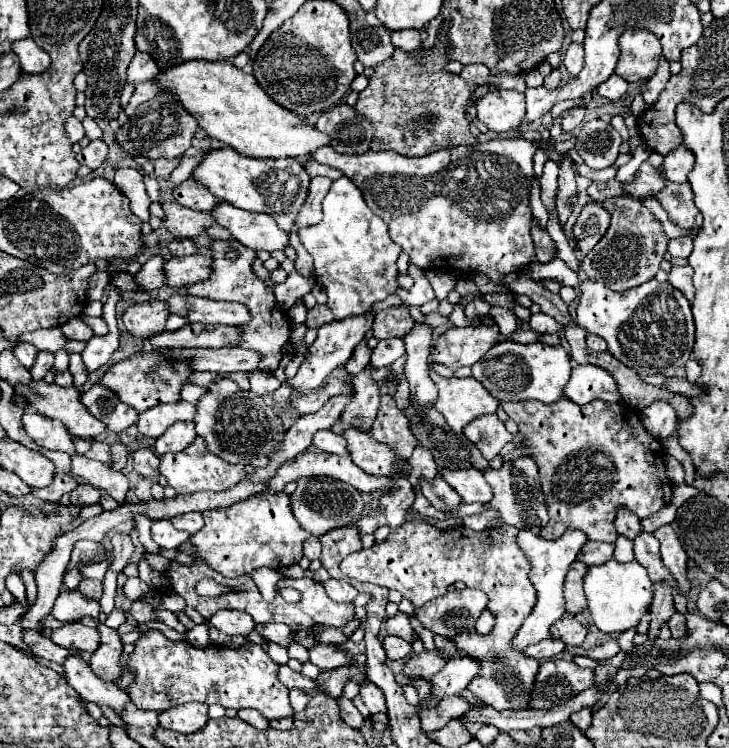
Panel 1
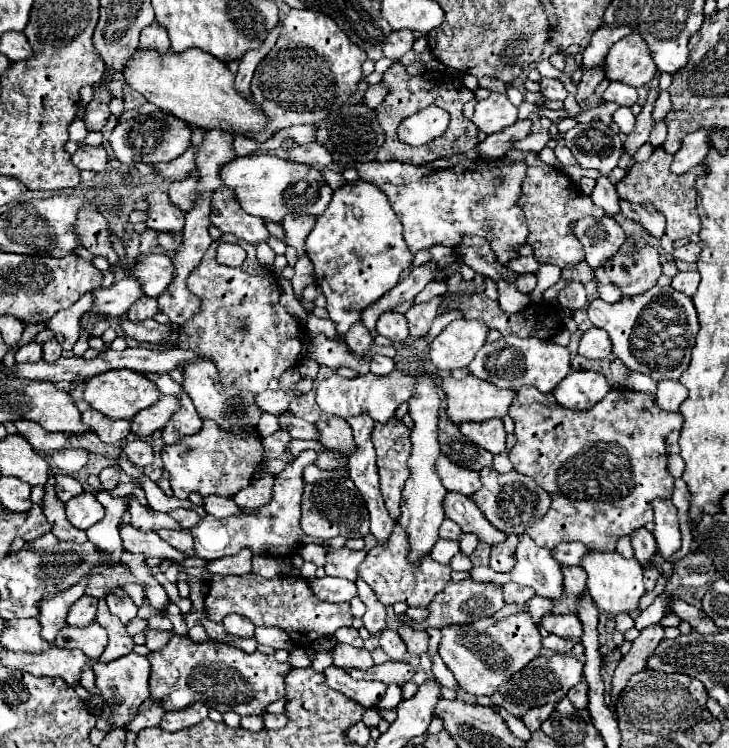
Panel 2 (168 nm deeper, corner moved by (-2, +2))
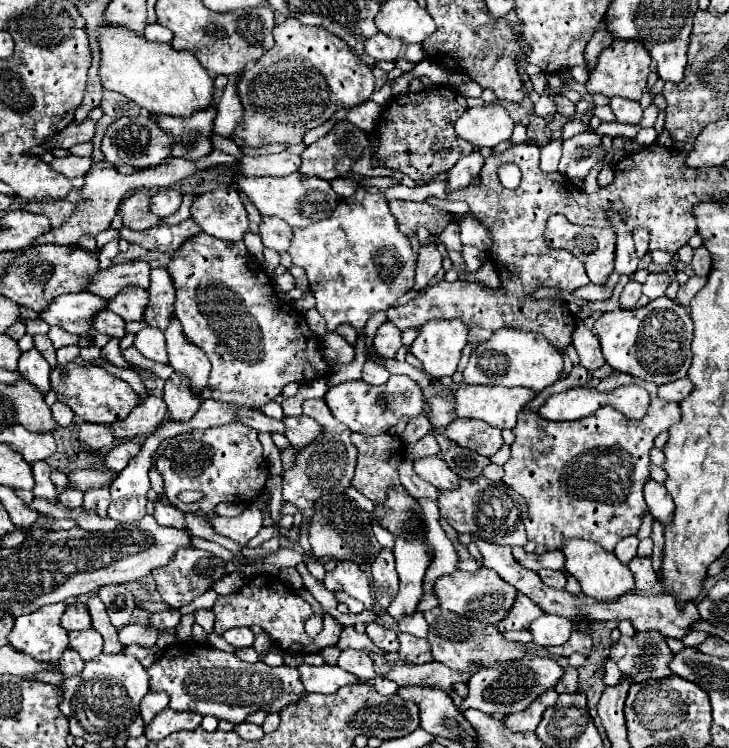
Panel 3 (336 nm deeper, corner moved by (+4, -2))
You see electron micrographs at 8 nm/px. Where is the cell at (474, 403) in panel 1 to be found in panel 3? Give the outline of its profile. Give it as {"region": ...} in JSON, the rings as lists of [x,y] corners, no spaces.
{"region":[[[462,385],[456,395],[456,415],[466,419],[486,421],[496,429],[514,429],[516,415],[536,393],[524,387],[484,387],[484,385]]]}

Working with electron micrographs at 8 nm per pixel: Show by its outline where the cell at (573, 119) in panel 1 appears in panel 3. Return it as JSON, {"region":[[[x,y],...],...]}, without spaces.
{"region":[[[604,19],[600,21],[602,25],[600,27],[596,27],[596,33],[592,35],[592,39],[590,39],[590,43],[588,43],[588,47],[586,47],[586,61],[588,61],[588,71],[596,65],[596,61],[598,61],[598,55],[600,55],[600,51],[602,49],[606,49],[614,39],[612,39],[612,35],[608,33],[608,27],[604,25]]]}

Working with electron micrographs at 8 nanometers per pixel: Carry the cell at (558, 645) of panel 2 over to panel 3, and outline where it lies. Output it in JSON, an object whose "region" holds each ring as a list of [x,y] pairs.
{"region":[[[574,629],[574,631],[572,631],[572,635],[570,635],[570,639],[568,639],[564,645],[548,649],[548,653],[562,655],[562,657],[570,657],[572,653],[588,655],[590,651],[592,651],[592,639],[590,639],[590,635],[580,633],[580,629]]]}

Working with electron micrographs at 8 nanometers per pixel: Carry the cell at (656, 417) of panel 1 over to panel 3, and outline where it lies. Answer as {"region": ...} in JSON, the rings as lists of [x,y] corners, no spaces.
{"region":[[[684,377],[684,379],[680,379],[680,381],[672,381],[672,383],[668,383],[668,385],[660,385],[660,387],[658,387],[658,395],[664,397],[666,401],[676,401],[676,403],[680,403],[684,397],[688,397],[688,395],[692,393],[692,389],[694,389],[692,381],[690,381],[688,377]]]}

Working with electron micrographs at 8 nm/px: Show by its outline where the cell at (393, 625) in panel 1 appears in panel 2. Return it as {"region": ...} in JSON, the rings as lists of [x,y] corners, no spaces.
{"region":[[[400,625],[398,635],[402,637],[402,641],[408,647],[408,653],[412,653],[412,655],[422,655],[428,649],[430,635],[426,631],[418,631],[418,629],[412,629],[408,625]]]}

